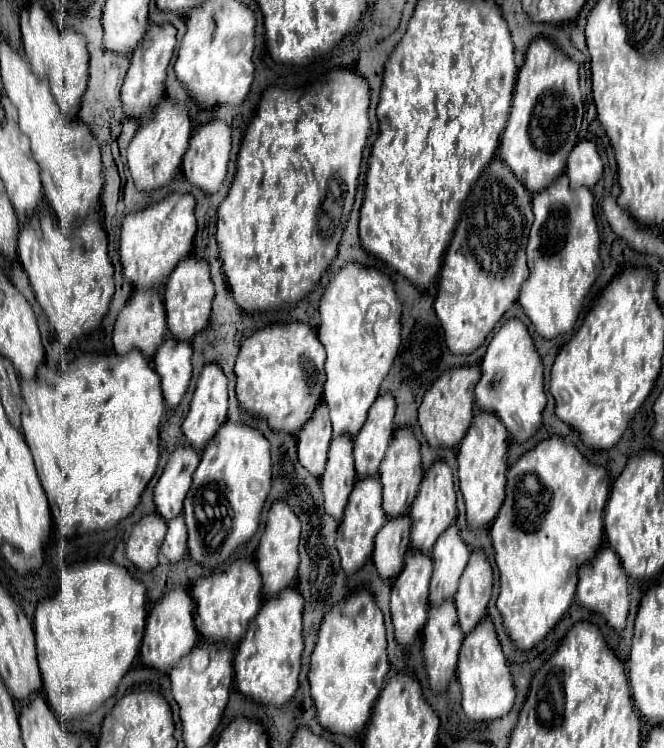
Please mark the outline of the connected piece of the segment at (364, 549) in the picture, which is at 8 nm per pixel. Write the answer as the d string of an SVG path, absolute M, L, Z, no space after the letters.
M368 476L368 478L360 478L350 494L348 506L344 510L344 520L340 522L338 528L338 538L336 538L336 548L340 552L340 560L342 560L342 568L344 572L350 576L356 570L360 570L366 560L372 556L374 552L374 536L378 534L378 530L384 526L386 522L386 514L382 510L382 488L380 488L380 480L378 476Z

